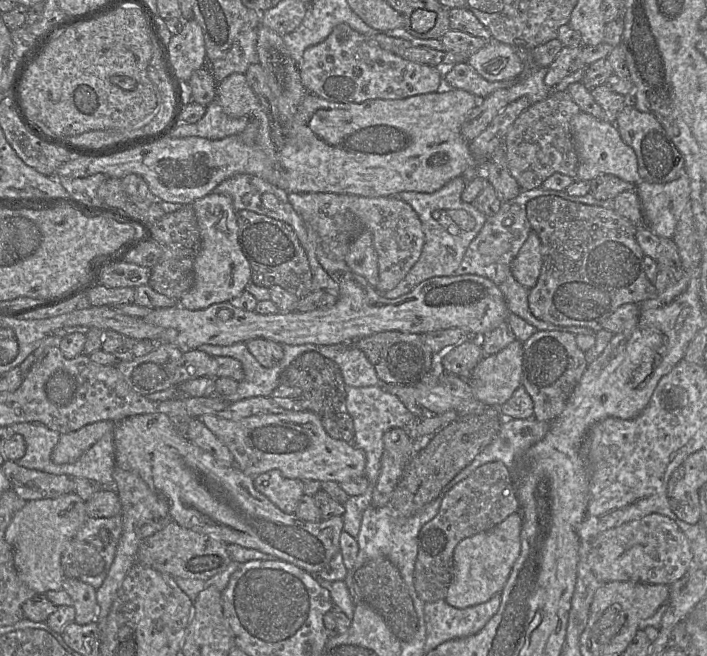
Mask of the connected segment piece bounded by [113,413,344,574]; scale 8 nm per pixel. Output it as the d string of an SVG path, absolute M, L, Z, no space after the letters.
M152 413L128 417L116 423L113 438L115 466L137 473L153 491L165 497L170 504L172 521L182 527L215 537L226 544L259 550L294 564L310 574L318 574L340 550L340 535L344 530L343 516L309 522L294 513L283 512L255 488L254 477L245 475L235 465L220 465L210 453L196 446L188 438L178 435L167 414Z

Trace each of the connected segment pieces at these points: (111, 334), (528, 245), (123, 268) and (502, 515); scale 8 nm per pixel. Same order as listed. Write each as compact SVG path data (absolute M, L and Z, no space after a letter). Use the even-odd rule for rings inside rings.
M113 330L104 332L101 350L114 355L118 361L132 361L150 353L158 344L149 339L137 340Z
M531 230L527 240L511 263L511 271L514 278L530 290L536 285L541 268L541 241L538 234Z
M115 261L103 265L98 272L100 284L108 288L137 288L149 283L151 268L134 263Z
M489 462L478 467L471 475L454 485L444 496L438 514L428 521L418 534L418 553L414 568L414 586L425 602L444 600L453 578L454 550L463 539L486 531L501 523L509 515L520 512L511 473L502 462Z

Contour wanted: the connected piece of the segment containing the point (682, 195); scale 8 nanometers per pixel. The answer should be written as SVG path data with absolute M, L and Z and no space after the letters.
M685 170L682 175L671 182L659 184L640 181L637 184L637 193L643 211L645 225L660 238L672 238L680 215L690 201L690 179Z

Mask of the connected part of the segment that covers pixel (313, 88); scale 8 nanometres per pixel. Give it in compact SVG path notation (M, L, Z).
M346 23L338 24L324 41L308 47L304 51L299 71L302 84L309 93L334 102L362 103L371 99L404 99L419 94L437 92L447 87L444 86L444 70L409 61L384 50L372 38L353 30Z

